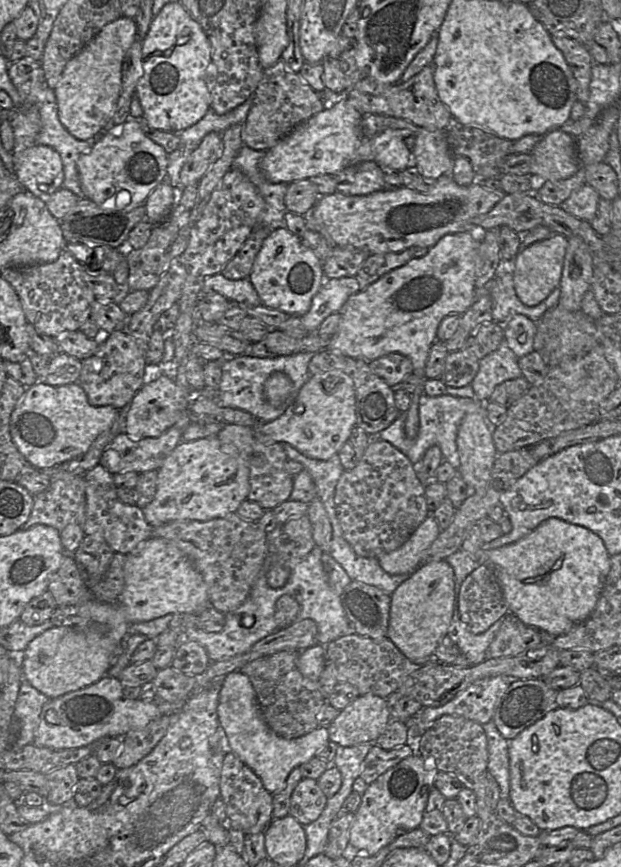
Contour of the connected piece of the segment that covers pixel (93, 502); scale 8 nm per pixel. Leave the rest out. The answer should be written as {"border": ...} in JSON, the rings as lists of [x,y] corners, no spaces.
{"border":[[[99,463],[84,474],[86,483],[85,535],[99,534],[114,552],[128,554],[152,535],[142,508],[123,503],[116,494],[113,474]]]}

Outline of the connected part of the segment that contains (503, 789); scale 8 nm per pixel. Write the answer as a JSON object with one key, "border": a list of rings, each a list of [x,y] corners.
{"border":[[[493,720],[483,724],[483,729],[487,737],[488,771],[500,787],[501,798],[509,798],[509,741],[501,735]]]}

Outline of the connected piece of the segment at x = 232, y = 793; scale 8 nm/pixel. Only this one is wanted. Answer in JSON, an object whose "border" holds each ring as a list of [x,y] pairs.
{"border":[[[227,751],[220,776],[220,798],[226,805],[227,826],[245,835],[264,832],[274,819],[273,794],[268,792],[261,779],[233,752]]]}

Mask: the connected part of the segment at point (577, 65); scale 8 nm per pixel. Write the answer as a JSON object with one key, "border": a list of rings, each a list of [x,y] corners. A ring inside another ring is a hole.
{"border":[[[552,36],[577,81],[577,100],[585,104],[589,98],[593,59],[586,46],[566,36]]]}

